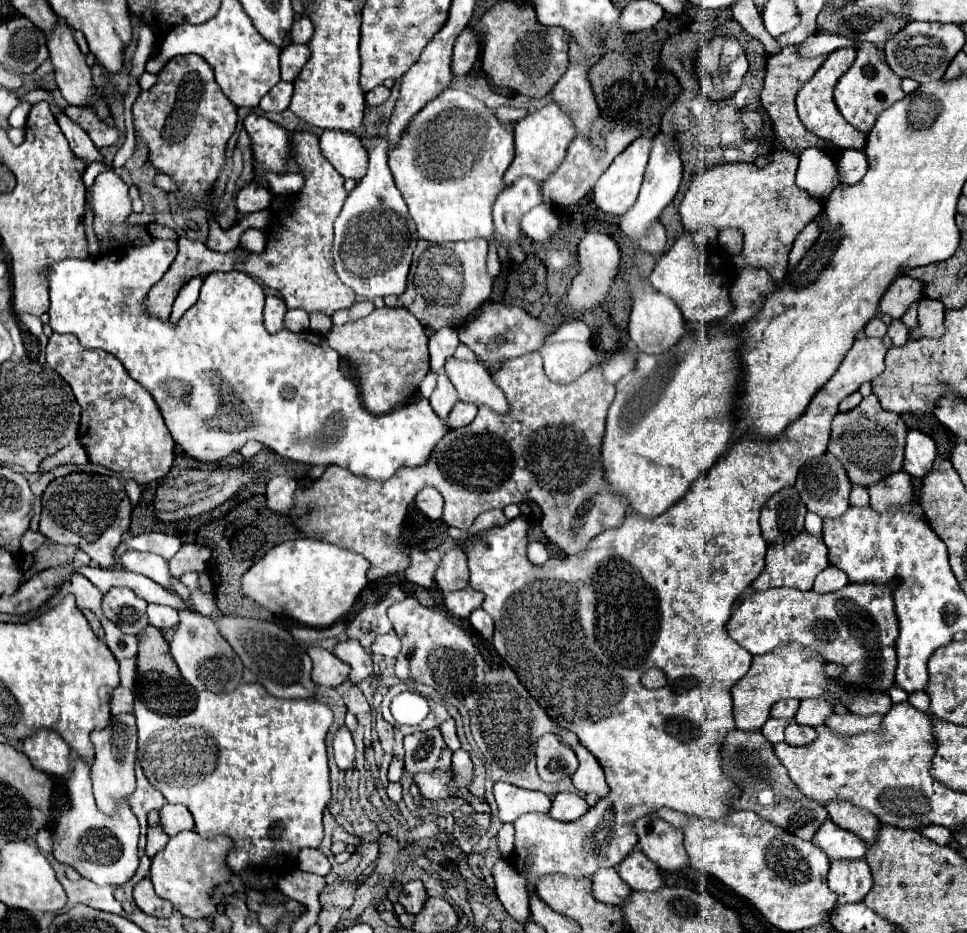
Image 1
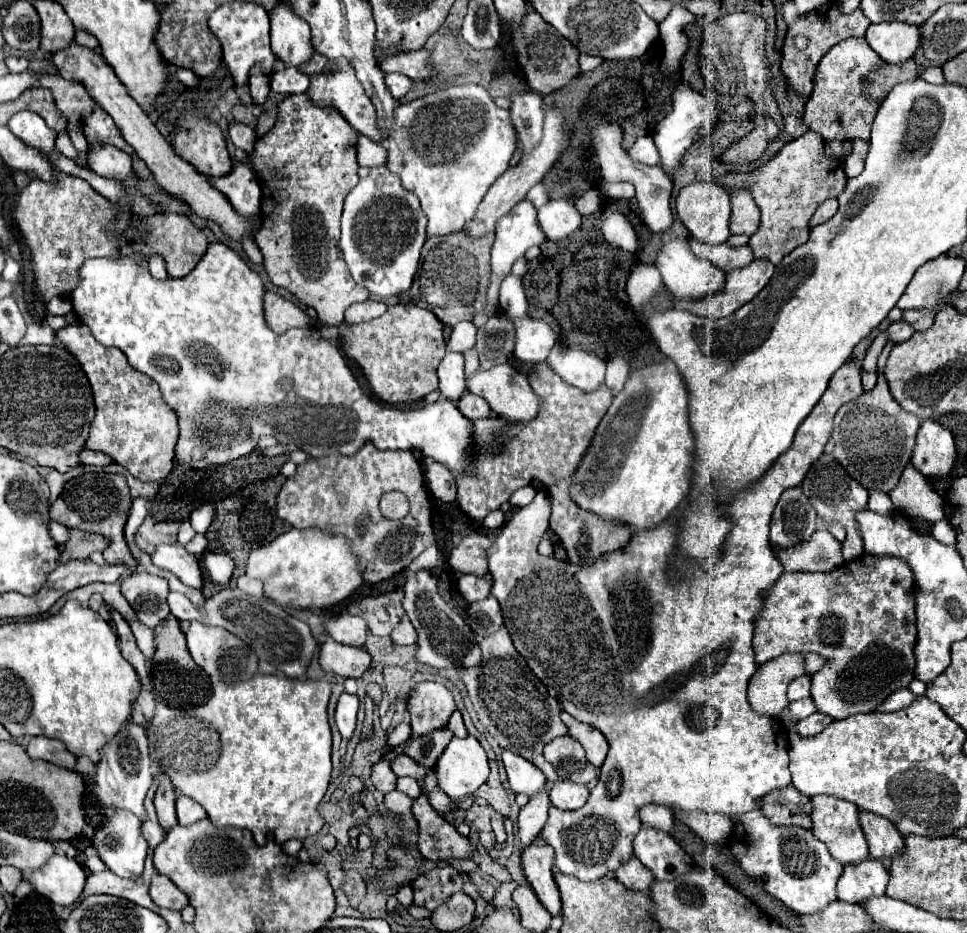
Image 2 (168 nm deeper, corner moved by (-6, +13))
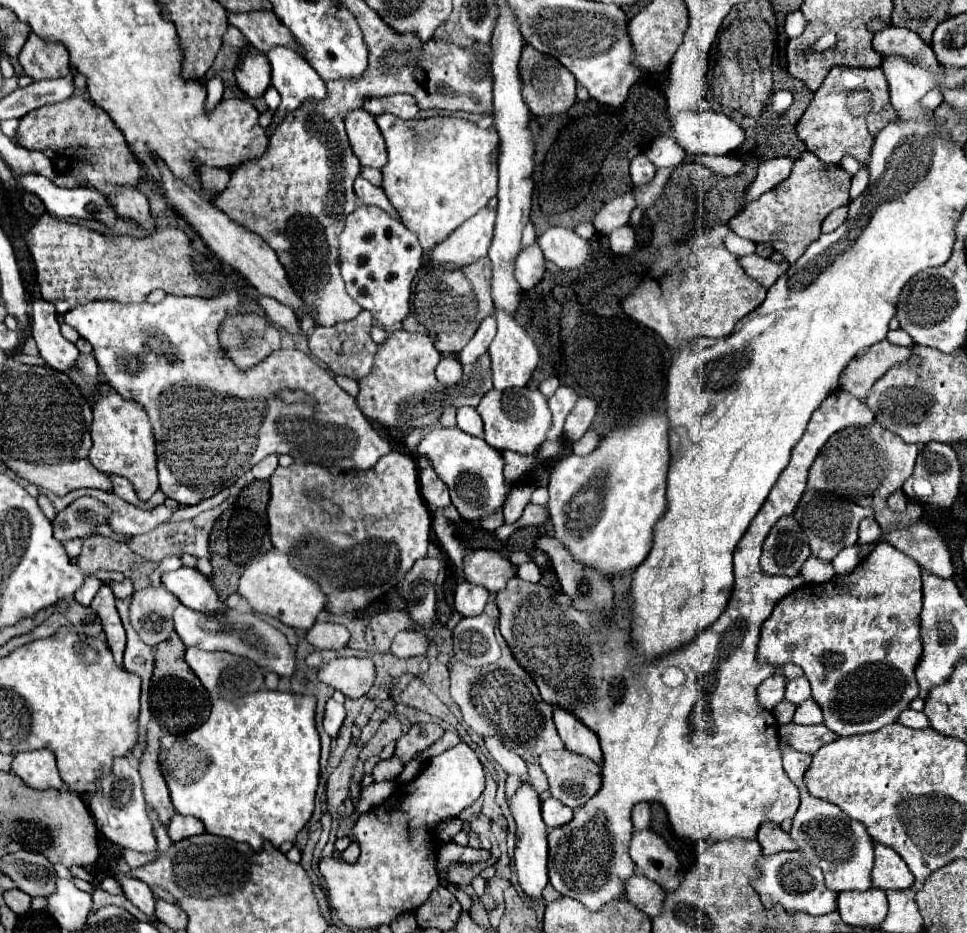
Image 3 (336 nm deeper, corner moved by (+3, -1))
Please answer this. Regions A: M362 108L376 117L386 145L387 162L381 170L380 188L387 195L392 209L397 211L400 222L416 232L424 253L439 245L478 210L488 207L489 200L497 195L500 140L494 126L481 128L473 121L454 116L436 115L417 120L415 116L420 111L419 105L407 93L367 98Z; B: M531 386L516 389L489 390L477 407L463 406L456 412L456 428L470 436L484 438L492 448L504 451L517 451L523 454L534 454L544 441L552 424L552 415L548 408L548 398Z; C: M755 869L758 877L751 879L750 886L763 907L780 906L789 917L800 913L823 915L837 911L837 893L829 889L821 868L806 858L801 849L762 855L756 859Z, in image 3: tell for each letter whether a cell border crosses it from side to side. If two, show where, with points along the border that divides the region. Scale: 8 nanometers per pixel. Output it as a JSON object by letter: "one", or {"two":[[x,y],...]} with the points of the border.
{"A":{"two":[[376,117],[382,113],[388,113],[404,119],[415,119]]},"B":{"two":[[476,407],[476,411],[481,419],[484,437]]},"C":"one"}

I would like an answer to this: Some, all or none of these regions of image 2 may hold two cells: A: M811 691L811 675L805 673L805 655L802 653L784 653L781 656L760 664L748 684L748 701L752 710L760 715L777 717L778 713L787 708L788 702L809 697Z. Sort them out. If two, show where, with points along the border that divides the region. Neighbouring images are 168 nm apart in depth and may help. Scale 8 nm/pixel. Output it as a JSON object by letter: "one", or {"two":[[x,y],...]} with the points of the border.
{"A":{"two":[[804,673],[798,675],[786,687],[786,699],[788,701]]}}

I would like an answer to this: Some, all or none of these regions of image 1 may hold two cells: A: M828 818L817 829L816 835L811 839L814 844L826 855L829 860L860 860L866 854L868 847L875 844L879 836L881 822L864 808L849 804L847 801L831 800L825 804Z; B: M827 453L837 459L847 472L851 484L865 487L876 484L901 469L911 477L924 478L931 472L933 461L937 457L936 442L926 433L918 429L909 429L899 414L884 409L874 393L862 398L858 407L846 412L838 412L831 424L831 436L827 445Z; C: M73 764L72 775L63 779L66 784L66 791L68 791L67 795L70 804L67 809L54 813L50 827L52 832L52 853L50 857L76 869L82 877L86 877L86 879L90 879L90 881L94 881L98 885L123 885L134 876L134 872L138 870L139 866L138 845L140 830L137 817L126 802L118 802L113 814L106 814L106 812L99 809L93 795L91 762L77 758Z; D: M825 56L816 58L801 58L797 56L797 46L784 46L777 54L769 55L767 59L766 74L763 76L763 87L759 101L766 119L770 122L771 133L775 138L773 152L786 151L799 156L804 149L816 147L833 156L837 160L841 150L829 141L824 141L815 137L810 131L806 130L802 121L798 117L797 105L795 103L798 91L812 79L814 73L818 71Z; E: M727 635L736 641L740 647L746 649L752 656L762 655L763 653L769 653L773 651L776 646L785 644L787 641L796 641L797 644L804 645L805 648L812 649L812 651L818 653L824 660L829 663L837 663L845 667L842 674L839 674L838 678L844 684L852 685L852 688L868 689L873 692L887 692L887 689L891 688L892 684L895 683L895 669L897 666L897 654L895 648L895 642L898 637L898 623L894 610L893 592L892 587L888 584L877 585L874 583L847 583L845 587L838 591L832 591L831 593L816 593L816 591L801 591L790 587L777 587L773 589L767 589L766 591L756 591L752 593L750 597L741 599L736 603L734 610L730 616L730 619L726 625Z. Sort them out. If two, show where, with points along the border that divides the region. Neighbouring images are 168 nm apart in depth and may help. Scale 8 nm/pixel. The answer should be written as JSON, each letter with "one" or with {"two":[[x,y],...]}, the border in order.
{"A":{"two":[[828,818],[842,828],[854,832],[868,846]]},"B":{"two":[[907,428],[904,437],[902,468]]},"C":"one","D":"one","E":"one"}

